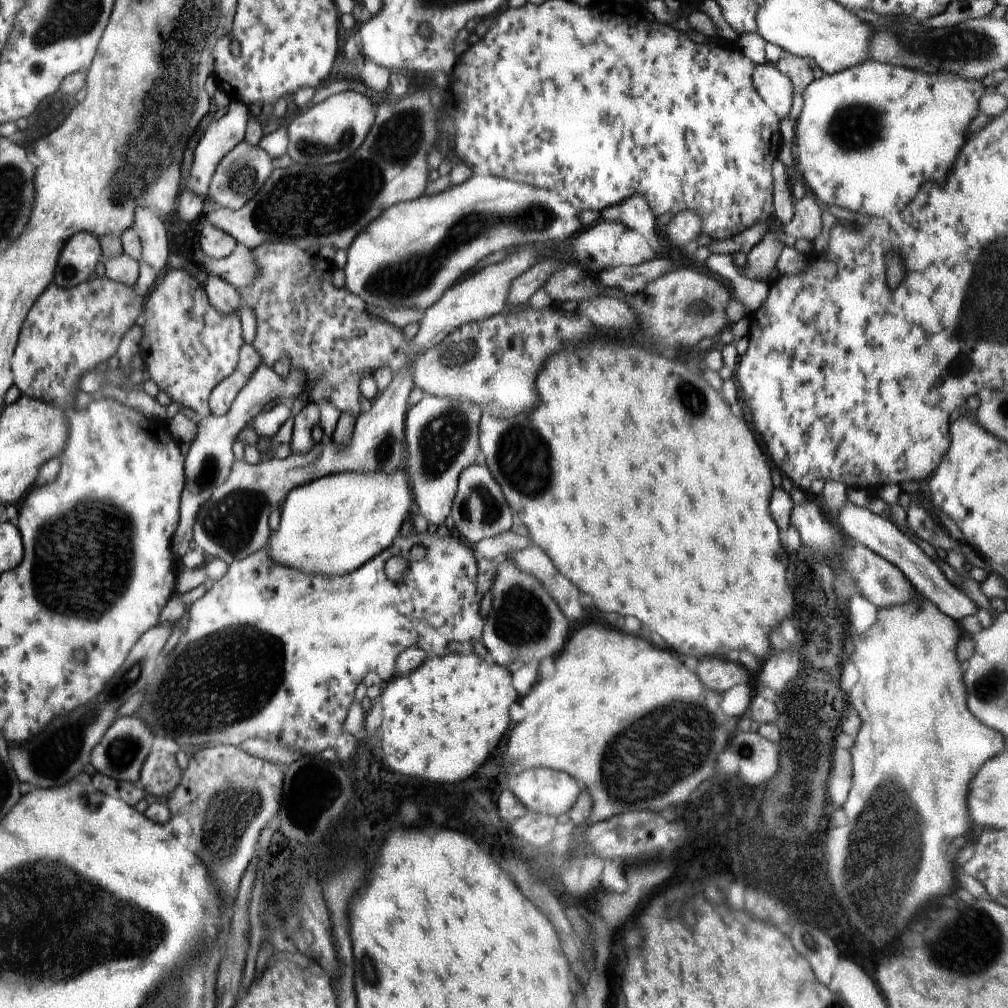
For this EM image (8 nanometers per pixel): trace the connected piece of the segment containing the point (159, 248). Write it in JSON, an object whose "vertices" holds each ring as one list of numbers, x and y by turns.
{"vertices":[[136,205,132,227,141,237,142,262,148,263,159,274,168,258,168,242,163,218,150,207]]}

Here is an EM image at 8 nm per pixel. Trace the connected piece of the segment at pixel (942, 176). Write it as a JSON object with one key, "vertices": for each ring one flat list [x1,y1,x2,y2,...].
{"vertices":[[868,59,861,65,846,69,838,74,824,74,820,79,814,79,803,92,803,107,795,122,795,142,796,150,798,150,798,170,802,172,804,184,810,190,810,194,822,204,832,204,832,206,840,206,846,208,850,212,858,212,858,214,866,214,866,216,878,216,878,218,890,218,896,216,898,212,902,212,902,208,906,208,916,192,920,190,922,182,924,182,924,174,926,174,926,182,944,182,962,144,966,142,966,136,970,136,968,128,970,122,980,114,979,100,983,99,986,94,985,87,980,81,969,81,961,79,958,75,945,73,923,73,921,70,912,70,911,68,894,66,891,64,879,63,873,59]]}

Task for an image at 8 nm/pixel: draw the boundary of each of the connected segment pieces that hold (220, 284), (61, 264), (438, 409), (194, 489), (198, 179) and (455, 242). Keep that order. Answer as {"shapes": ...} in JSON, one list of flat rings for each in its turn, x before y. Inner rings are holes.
{"shapes":[[[207,276,207,279,204,290,215,310,224,316,238,314,238,309,242,306,239,292,221,278]],[[82,231,72,236,57,258,58,272,53,279,59,287,77,287,96,275,96,263,101,260,101,243,99,238]],[[424,394,422,399,416,405,410,406,407,410,404,427,405,445,407,448,407,476,409,477,409,484,411,485,413,496,415,497,415,504,418,505,415,510,420,512,422,516,426,518,427,522,433,522,436,526,439,526,446,520,446,518,448,518,448,515,451,514,452,503,457,493,460,473,467,466,476,462,476,451,479,448,479,420,481,419,482,414,484,414,484,408,482,405,467,401,466,399,445,399,444,397,426,394]],[[260,365,258,370,250,377,245,387,237,394,231,409,221,417,211,414,210,417,201,419,197,426,197,435,189,446,189,451,184,461,185,481,181,492,179,504,178,524,170,539,170,554,174,559,179,560,188,552,190,540,193,540,193,524,197,510,201,504,210,498,217,486,220,486,228,478,231,464,235,458,233,455,234,439,247,426,261,410,278,396,284,397,287,402,302,397,303,373,290,371,286,381,282,381,272,368]],[[231,101,228,106,228,111,224,116,213,120,206,128,204,136,200,138,196,150,194,150,194,162,192,162,192,170,190,170,186,178,186,190,193,192,200,200,206,200,209,196,209,186,214,171,217,169,220,161,234,146,245,140,244,136,247,133,247,124,250,120,249,108,246,104,238,101]],[[474,174,470,180,462,184,452,185,438,194,424,194,416,200,399,202,382,211,380,216,369,223,347,248,347,263,344,267,346,287,350,292,361,297,366,305,374,305,374,308,381,309,383,313,389,313,392,309,409,309,410,312,423,314,428,307,432,307,442,298,448,288,470,275,474,266,486,256,490,256,494,252,500,252,500,250,513,250,525,245,533,246,538,244,538,242,548,242,548,240,568,240,568,238,576,236,581,231,580,226,582,224,580,223,580,218,578,218,578,212,572,208,572,204,566,198,562,198,556,192,546,192,546,190,534,188,533,186,528,186,528,184,518,184,514,180,504,180,502,177,496,178,496,176]]]}

